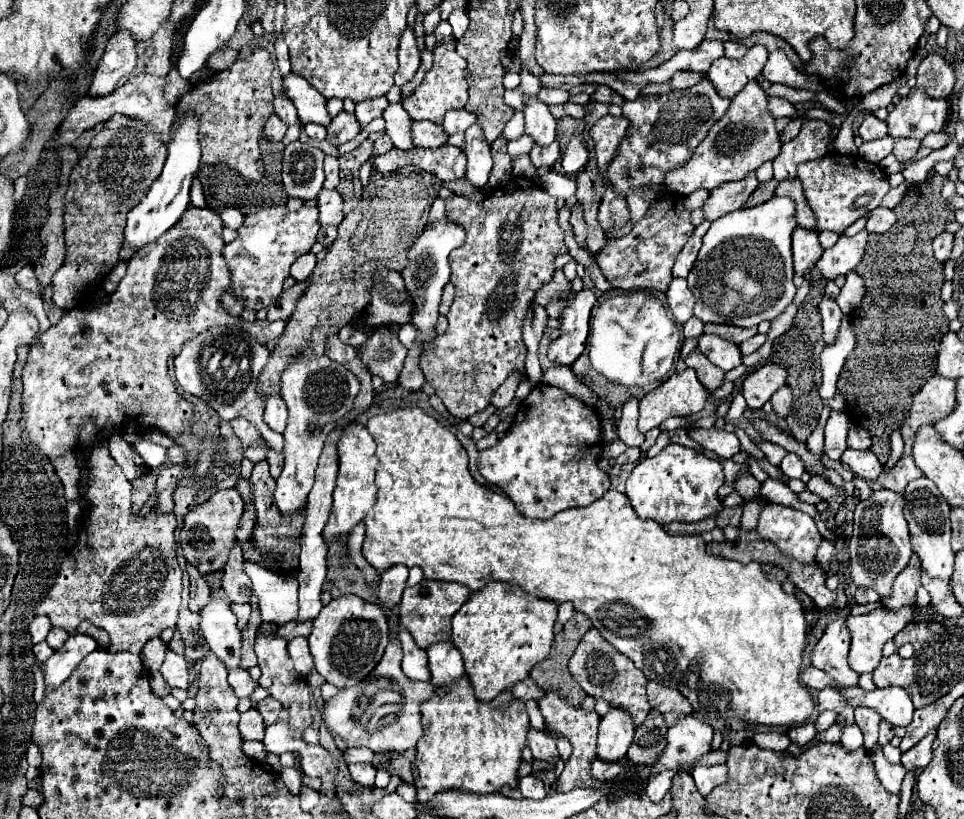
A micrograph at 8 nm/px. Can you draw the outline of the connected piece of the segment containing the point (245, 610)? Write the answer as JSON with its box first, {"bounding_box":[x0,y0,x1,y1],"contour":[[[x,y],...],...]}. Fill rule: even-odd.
{"bounding_box":[232,603,250,629],"contour":[[[232,603],[232,611],[238,617],[238,627],[242,629],[250,617],[250,605],[248,603]]]}

